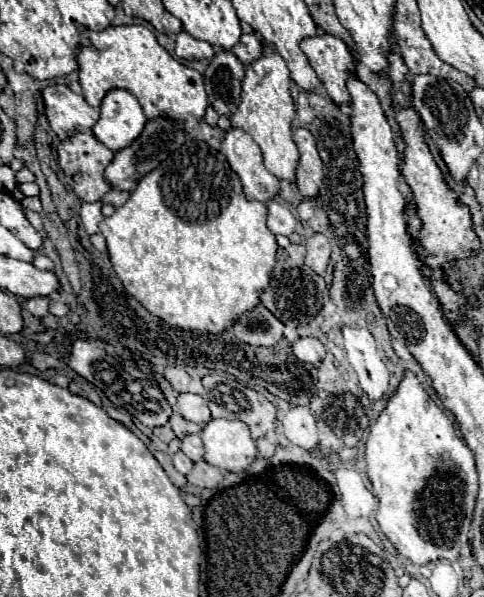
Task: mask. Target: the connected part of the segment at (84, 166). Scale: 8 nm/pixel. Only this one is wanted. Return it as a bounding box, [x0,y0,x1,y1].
[57,131,115,203]

